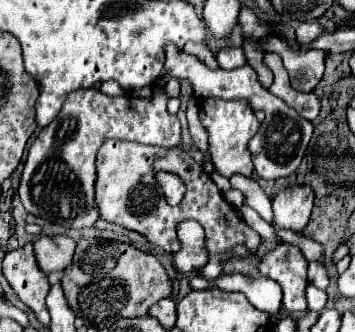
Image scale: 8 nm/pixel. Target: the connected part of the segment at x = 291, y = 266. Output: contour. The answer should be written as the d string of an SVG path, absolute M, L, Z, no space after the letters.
M278 244L268 250L256 264L258 272L276 280L284 290L284 308L288 312L306 310L306 286L308 286L308 260L294 244Z

